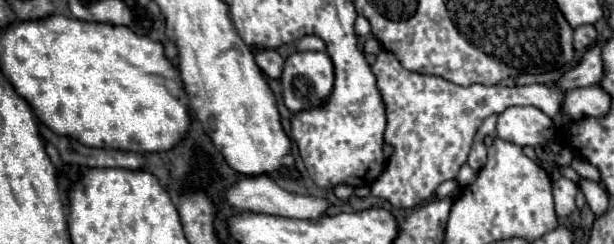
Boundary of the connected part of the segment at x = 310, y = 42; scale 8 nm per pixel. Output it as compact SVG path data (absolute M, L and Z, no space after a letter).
M307 35L299 41L295 41L297 51L325 51L325 41L317 35Z

